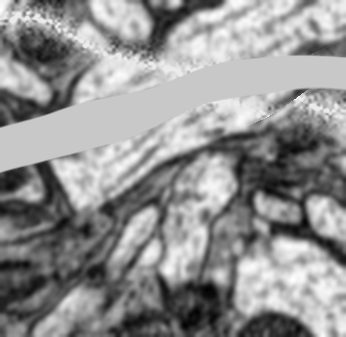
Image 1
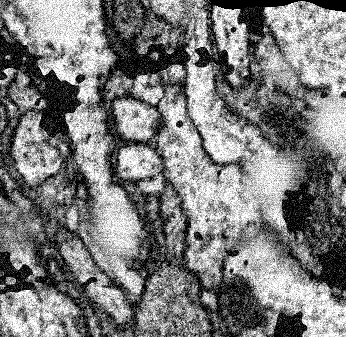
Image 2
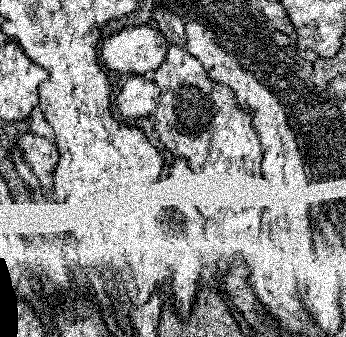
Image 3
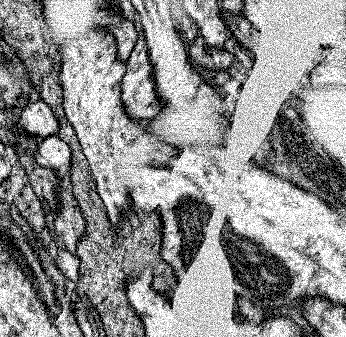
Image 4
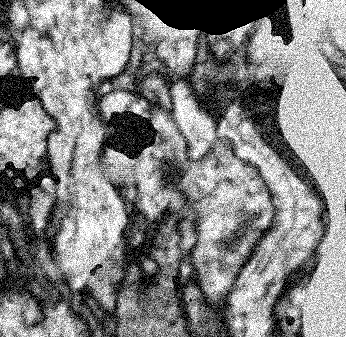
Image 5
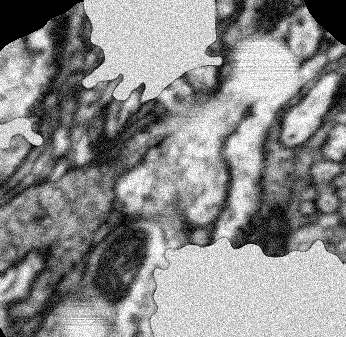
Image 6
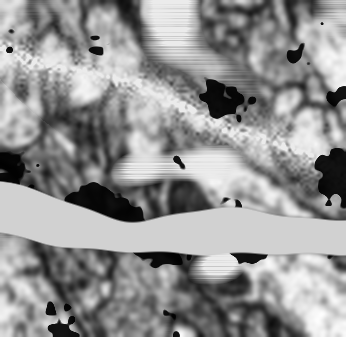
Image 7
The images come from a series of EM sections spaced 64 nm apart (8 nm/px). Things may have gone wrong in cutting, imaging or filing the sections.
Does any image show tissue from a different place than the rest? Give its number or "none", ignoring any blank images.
1

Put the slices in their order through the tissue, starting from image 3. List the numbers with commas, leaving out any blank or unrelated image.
3, 5, 2, 6, 7, 4

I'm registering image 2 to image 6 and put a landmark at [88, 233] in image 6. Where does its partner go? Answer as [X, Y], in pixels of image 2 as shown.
[201, 311]

